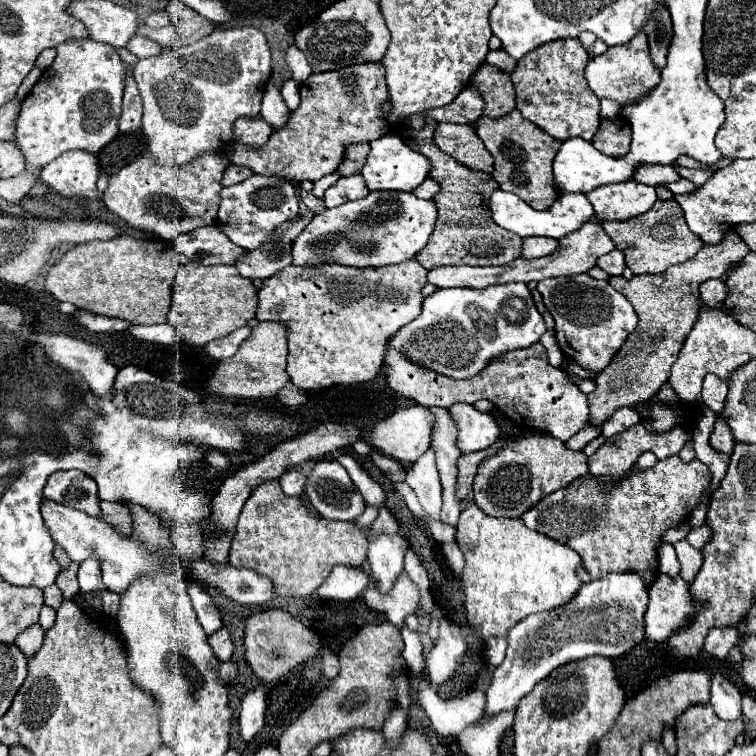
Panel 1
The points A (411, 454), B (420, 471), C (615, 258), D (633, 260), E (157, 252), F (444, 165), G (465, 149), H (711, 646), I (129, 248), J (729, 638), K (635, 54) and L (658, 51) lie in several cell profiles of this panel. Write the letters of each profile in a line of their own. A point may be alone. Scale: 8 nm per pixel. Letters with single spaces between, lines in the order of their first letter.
A
B
C
D
E I
F
G
H J
K
L

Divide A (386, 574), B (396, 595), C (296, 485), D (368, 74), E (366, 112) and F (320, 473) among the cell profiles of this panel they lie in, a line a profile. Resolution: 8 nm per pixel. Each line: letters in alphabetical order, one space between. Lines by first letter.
A
B
C
D E
F

